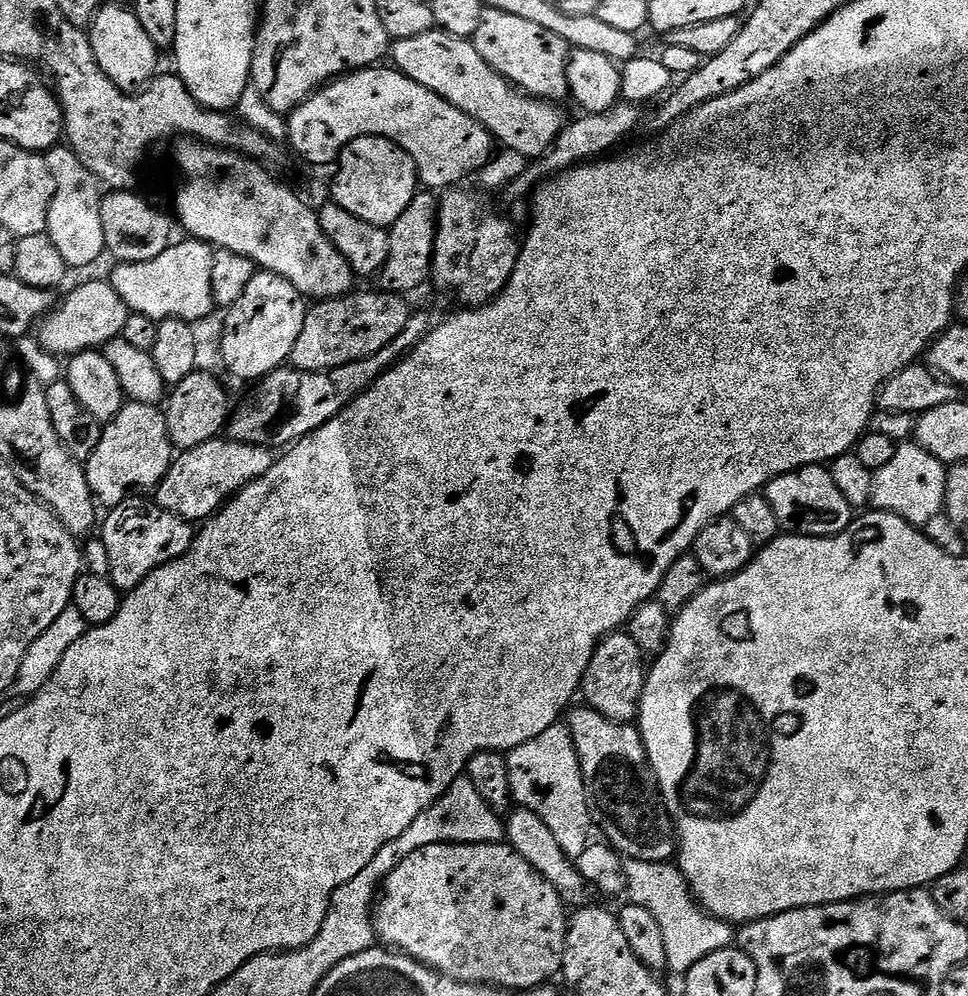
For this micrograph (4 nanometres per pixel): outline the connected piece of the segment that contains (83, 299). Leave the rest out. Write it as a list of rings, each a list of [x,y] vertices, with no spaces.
[[[107,279],[88,280],[78,285],[65,300],[63,297],[40,321],[38,339],[41,347],[55,357],[71,358],[80,352],[103,349],[105,344],[117,339],[123,333],[129,314],[126,302],[122,302],[111,282]]]

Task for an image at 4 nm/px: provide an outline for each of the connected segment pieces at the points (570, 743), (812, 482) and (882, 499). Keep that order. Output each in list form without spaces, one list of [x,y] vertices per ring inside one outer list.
[[[558,722],[542,730],[538,738],[522,742],[522,746],[513,748],[506,757],[511,799],[519,807],[538,814],[538,818],[542,818],[542,822],[550,826],[554,842],[562,846],[562,854],[566,854],[575,862],[593,839],[594,825],[584,793],[584,779],[578,754],[574,750],[574,738],[567,723]]]
[[[818,464],[774,478],[763,489],[762,495],[770,502],[770,510],[774,510],[774,518],[778,518],[781,529],[788,534],[821,538],[837,536],[847,530],[854,519],[854,510],[838,491],[831,471]]]
[[[904,442],[897,447],[894,458],[882,470],[873,472],[871,507],[877,512],[889,512],[906,522],[922,526],[944,511],[948,468],[934,454],[922,450],[915,442]]]

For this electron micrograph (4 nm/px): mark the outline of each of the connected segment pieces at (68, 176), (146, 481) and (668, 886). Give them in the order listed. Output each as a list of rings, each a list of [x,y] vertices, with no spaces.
[[[68,146],[49,148],[44,156],[46,166],[50,166],[50,174],[54,174],[54,198],[50,202],[50,214],[48,215],[47,236],[50,242],[62,254],[62,258],[68,263],[69,269],[88,268],[100,260],[100,255],[105,255],[106,234],[102,234],[102,188],[94,174],[82,166],[75,152]]]
[[[125,403],[120,413],[103,425],[100,441],[86,461],[88,485],[92,495],[96,497],[105,509],[111,510],[127,505],[133,499],[135,492],[151,493],[162,482],[162,478],[168,473],[168,468],[174,459],[172,440],[168,436],[168,423],[163,411],[155,404]]]
[[[625,859],[624,873],[628,883],[627,899],[638,906],[646,906],[646,910],[650,910],[650,914],[654,914],[654,919],[658,921],[658,927],[662,929],[666,941],[666,962],[668,963],[667,971],[669,973],[683,974],[688,972],[690,966],[702,962],[702,958],[706,958],[706,954],[714,954],[714,950],[733,947],[733,925],[726,920],[719,920],[716,916],[711,916],[710,913],[701,908],[699,902],[696,901],[696,897],[689,890],[686,878],[675,863],[659,864],[658,862]]]

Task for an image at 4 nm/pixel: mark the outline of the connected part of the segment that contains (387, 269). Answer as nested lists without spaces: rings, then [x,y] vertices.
[[[417,191],[416,197],[402,210],[402,218],[398,218],[388,229],[390,238],[390,254],[386,264],[382,266],[378,277],[378,288],[381,292],[409,294],[415,288],[429,283],[432,275],[432,255],[436,245],[436,221],[438,219],[438,200],[431,191]]]

